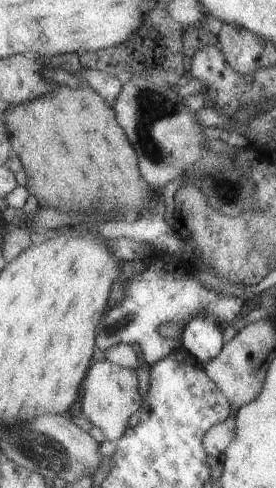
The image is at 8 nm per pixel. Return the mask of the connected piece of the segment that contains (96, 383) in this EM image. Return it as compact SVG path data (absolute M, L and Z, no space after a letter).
M102 359L88 367L82 384L81 411L84 417L102 431L105 440L119 439L119 436L123 435L125 429L128 428L129 417L137 414L141 407L142 398L137 390L135 370Z

